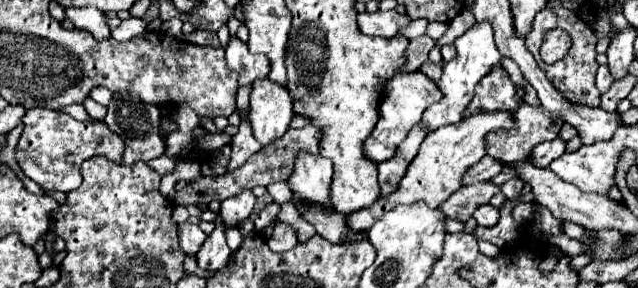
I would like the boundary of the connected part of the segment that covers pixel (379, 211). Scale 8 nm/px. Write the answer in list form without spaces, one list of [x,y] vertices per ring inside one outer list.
[[[479,111],[477,115],[471,117],[463,117],[459,123],[455,125],[447,125],[441,127],[433,133],[429,133],[425,137],[425,141],[419,147],[417,157],[413,159],[413,163],[409,165],[405,177],[401,179],[397,191],[389,197],[381,197],[377,199],[377,203],[373,203],[367,209],[355,211],[353,215],[347,217],[347,225],[353,231],[369,231],[369,227],[373,227],[373,223],[377,219],[381,219],[381,215],[385,215],[385,211],[391,211],[391,207],[399,205],[399,203],[417,203],[417,201],[425,201],[429,207],[439,207],[451,193],[455,193],[461,187],[461,179],[465,175],[465,171],[469,171],[469,167],[473,167],[475,163],[481,161],[481,157],[487,155],[485,151],[485,139],[491,131],[499,131],[505,127],[513,127],[513,115],[509,115],[509,111]]]

